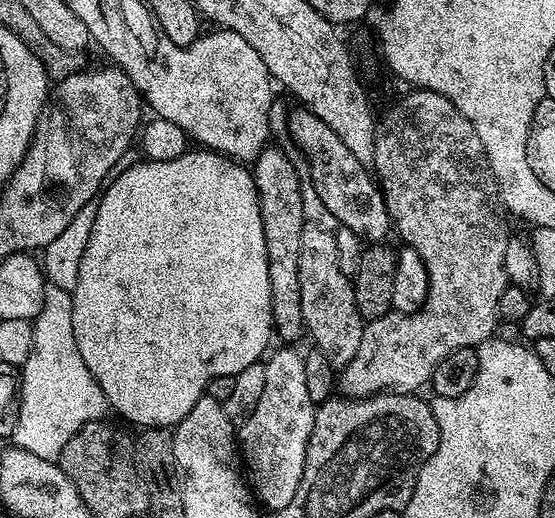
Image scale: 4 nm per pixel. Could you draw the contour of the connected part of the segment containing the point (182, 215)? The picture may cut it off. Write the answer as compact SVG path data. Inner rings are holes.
M188 149L173 160L149 159L136 163L133 167L126 168L124 172L121 170L103 188L95 204L96 215L94 214L92 219L90 241L86 241L86 253L82 253L82 269L78 269L78 285L72 292L74 341L78 341L78 353L82 353L82 361L86 361L86 369L90 369L94 381L98 381L102 393L108 398L109 408L113 412L117 411L122 418L137 423L137 428L140 429L175 428L177 423L184 420L186 413L194 409L196 402L205 398L208 383L214 377L236 376L242 373L242 369L261 362L269 350L268 338L271 340L274 335L270 305L270 273L266 261L266 237L262 233L260 202L256 196L256 183L252 179L251 170L237 160L229 159L227 155L221 155L219 151L195 150Z

